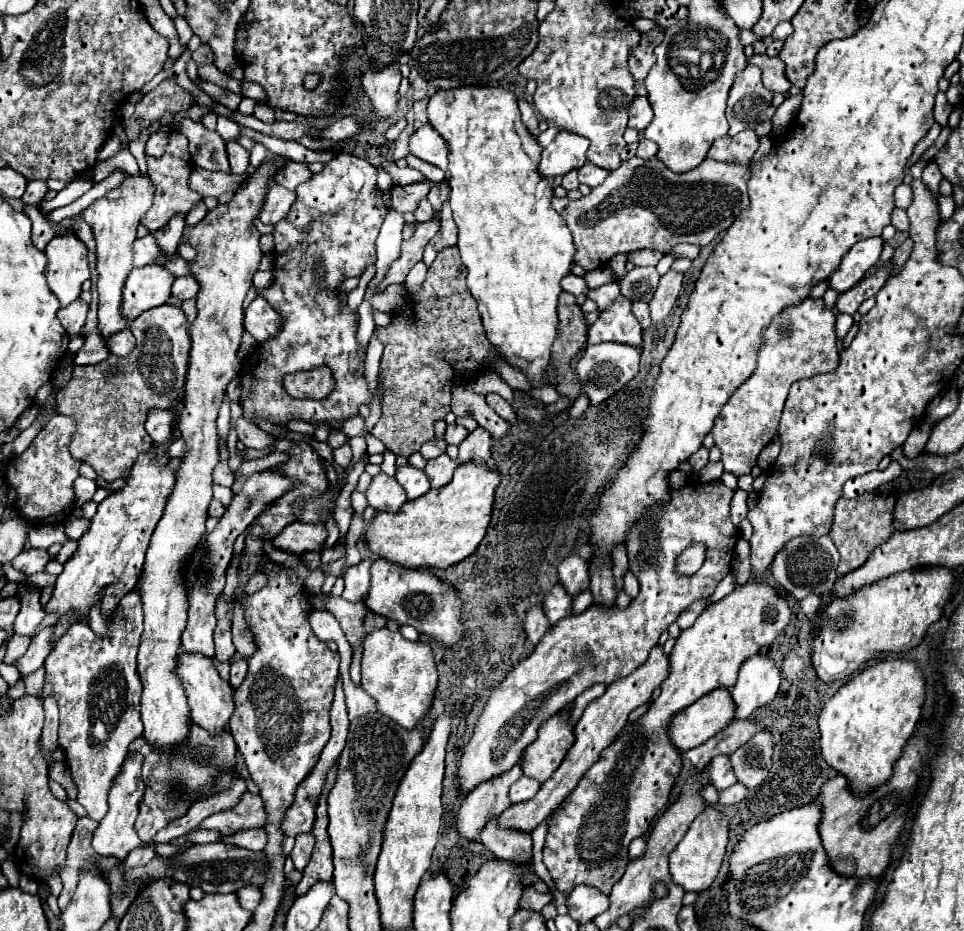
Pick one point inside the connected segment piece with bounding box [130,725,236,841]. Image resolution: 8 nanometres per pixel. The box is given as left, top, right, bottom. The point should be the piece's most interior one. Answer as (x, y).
(189, 770)

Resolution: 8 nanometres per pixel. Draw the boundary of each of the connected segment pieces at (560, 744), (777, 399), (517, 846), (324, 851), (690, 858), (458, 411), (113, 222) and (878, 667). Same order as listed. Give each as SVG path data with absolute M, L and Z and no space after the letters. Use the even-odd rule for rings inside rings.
M550 717L538 729L538 739L524 749L522 771L526 777L534 777L544 783L560 767L564 755L574 743L572 727L566 717Z
M808 297L804 303L784 309L774 317L764 333L764 343L758 351L758 367L748 381L744 381L728 399L724 409L714 421L712 435L716 447L722 451L724 471L732 475L748 475L756 465L758 453L766 447L778 431L780 413L794 381L828 373L838 367L836 347L836 317L822 303L822 299Z
M498 815L490 817L480 831L480 841L486 849L490 849L500 859L514 859L518 863L532 861L532 838L530 833L522 833L516 829L502 829L498 825Z
M336 767L330 769L328 779L326 779L326 787L322 791L322 797L318 801L318 809L316 809L316 821L314 821L314 837L316 837L316 847L312 853L310 863L304 869L302 881L296 885L296 897L302 897L308 893L308 889L312 889L318 881L326 881L332 883L332 847L330 847L330 837L326 833L328 827L328 813L326 813L326 793L328 789L334 785L336 779Z
M706 807L694 819L682 841L676 845L676 849L670 853L670 875L674 883L678 883L684 891L700 893L708 889L720 871L722 859L726 855L726 845L728 845L728 817L714 807Z
M458 385L456 389L452 389L452 413L456 417L474 417L476 423L484 429L488 429L492 433L492 437L502 437L508 431L508 423L504 419L500 419L500 415L496 415L496 411L492 411L486 403L486 399L478 393L472 391L470 385Z
M126 175L124 183L112 191L108 191L102 199L96 199L86 211L84 221L92 227L96 239L96 271L98 271L98 331L102 339L108 341L110 335L128 327L130 321L122 317L122 287L126 277L132 271L134 261L134 241L136 241L136 227L142 215L152 205L154 187L146 175Z
M886 657L872 667L866 667L848 683L844 683L820 713L818 721L820 749L824 761L850 781L850 789L854 789L854 793L864 795L870 789L886 783L892 777L892 769L902 753L902 747L916 729L924 701L926 701L926 679L916 661Z

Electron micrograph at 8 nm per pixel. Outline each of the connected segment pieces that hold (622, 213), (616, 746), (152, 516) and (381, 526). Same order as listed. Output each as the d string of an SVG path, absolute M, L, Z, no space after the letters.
M632 157L612 171L590 195L570 201L552 197L552 207L566 221L574 245L574 261L592 271L606 265L616 253L654 249L668 253L678 243L708 245L720 231L728 229L738 213L748 205L748 167L718 163L706 157L688 173L672 173L658 159L644 161Z
M748 581L738 589L734 589L730 595L726 595L724 599L708 605L706 611L696 619L696 623L680 633L670 653L670 675L660 685L662 693L654 699L648 713L640 717L642 725L636 727L632 733L618 737L610 747L602 751L600 759L584 773L576 789L568 795L564 809L550 821L544 843L544 865L550 871L550 877L556 883L556 887L560 889L566 887L568 893L576 885L590 885L594 889L600 889L604 895L610 893L612 885L622 877L628 865L630 841L634 837L644 835L650 829L654 817L662 813L662 809L666 807L670 789L674 785L674 779L678 777L682 765L680 751L666 739L670 717L714 689L732 687L736 683L738 669L742 667L742 663L748 657L756 655L762 647L768 647L782 633L782 629L786 629L788 623L790 623L790 607L786 599L770 583Z
M178 421L172 425L172 439L158 445L152 443L146 453L140 453L136 463L132 465L130 475L126 477L126 485L118 491L112 491L100 505L96 515L90 519L90 529L78 539L78 549L64 563L64 571L54 585L54 593L44 607L46 611L56 611L60 615L54 627L54 639L58 639L66 629L68 621L62 615L68 609L74 609L78 615L86 619L86 613L96 599L102 601L102 613L108 615L118 607L118 601L130 593L142 573L144 555L148 549L148 541L154 533L156 523L162 517L162 509L166 507L166 497L174 491L176 473L168 467L170 455L166 449L180 437Z
M478 461L456 467L450 485L430 489L414 501L406 501L398 513L376 513L366 529L366 545L374 555L388 557L404 567L446 569L474 553L490 523L494 489L500 483L492 467Z

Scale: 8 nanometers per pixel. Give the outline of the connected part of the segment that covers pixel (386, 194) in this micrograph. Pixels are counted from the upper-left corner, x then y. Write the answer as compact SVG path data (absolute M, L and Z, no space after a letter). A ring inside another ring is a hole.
M380 169L378 171L377 176L377 185L382 189L384 204L387 203L390 199L390 188L392 185L392 181L390 179L390 173L388 171L384 171L384 169Z

